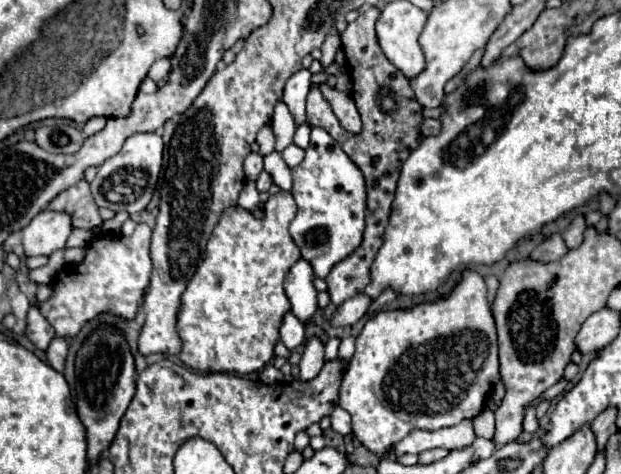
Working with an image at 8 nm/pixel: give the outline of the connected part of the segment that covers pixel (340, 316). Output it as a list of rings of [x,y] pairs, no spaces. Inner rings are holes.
[[[357,294],[351,300],[345,300],[343,304],[339,304],[333,316],[329,318],[329,322],[333,326],[353,326],[367,312],[369,304],[371,304],[371,298],[365,298],[365,294]]]

